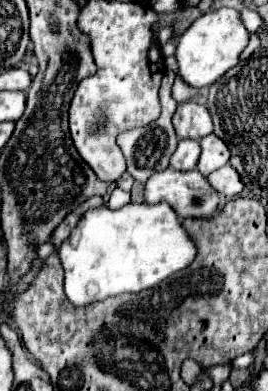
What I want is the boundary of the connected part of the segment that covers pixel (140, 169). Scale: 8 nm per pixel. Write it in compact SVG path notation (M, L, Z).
M165 72L163 82L161 82L161 90L159 90L159 100L161 100L161 108L163 108L163 110L161 110L161 116L159 116L155 122L151 122L149 126L123 132L123 134L119 136L119 140L117 140L119 146L121 146L121 150L123 150L123 154L125 154L125 160L127 160L127 172L129 172L135 180L139 180L141 184L145 184L151 174L155 174L155 172L159 172L159 170L165 170L165 168L169 166L169 158L171 158L171 154L175 152L177 142L179 142L177 134L175 134L175 130L173 130L173 122L171 122L171 120L173 120L173 114L175 114L175 108L177 108L177 102L175 102L173 96L171 96L173 78L175 78L173 72Z

